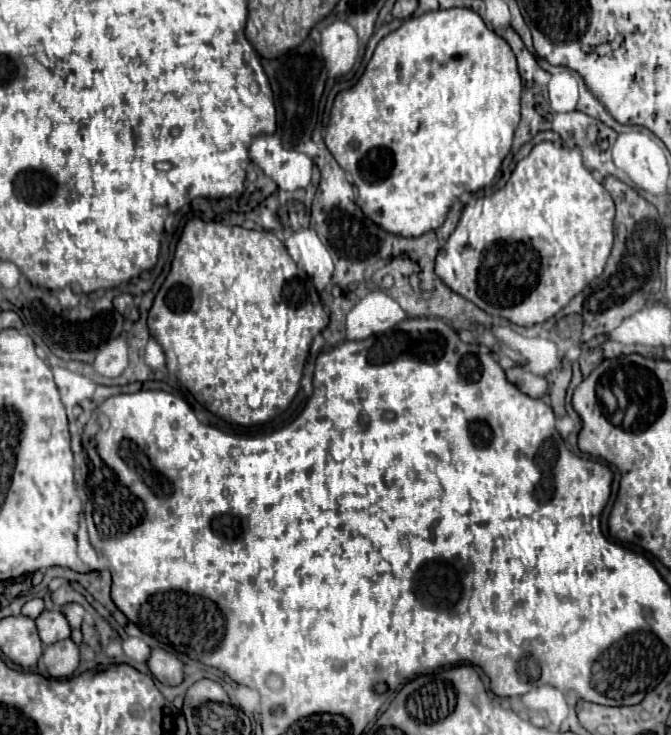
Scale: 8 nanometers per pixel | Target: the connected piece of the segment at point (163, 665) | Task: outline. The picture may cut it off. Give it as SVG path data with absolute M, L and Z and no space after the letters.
M152 648L148 658L148 668L162 684L168 684L168 686L176 686L184 680L182 662L174 654L162 648Z

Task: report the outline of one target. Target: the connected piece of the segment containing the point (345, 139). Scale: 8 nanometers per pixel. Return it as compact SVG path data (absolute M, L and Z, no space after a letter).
M448 8L448 10L426 12L422 16L412 16L398 30L384 36L378 42L364 74L360 76L360 80L352 88L336 94L336 98L334 98L334 120L330 114L324 142L326 142L328 150L332 152L332 156L336 158L336 162L352 176L352 184L356 188L356 200L354 202L364 212L364 216L370 218L374 224L378 224L382 230L386 230L390 234L404 236L404 238L418 238L418 236L422 236L430 230L436 230L444 224L452 202L456 198L460 198L460 194L478 192L494 180L502 160L510 152L512 136L514 136L514 130L520 122L520 92L522 92L522 80L518 74L514 52L510 50L506 40L502 40L498 34L494 34L492 30L486 28L482 18L474 10Z

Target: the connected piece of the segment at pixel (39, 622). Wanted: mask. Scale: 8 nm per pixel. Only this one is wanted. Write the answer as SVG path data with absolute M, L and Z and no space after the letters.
M46 610L34 622L36 622L38 634L40 634L40 640L44 646L50 646L50 644L70 636L70 626L60 610L50 610L50 612Z

